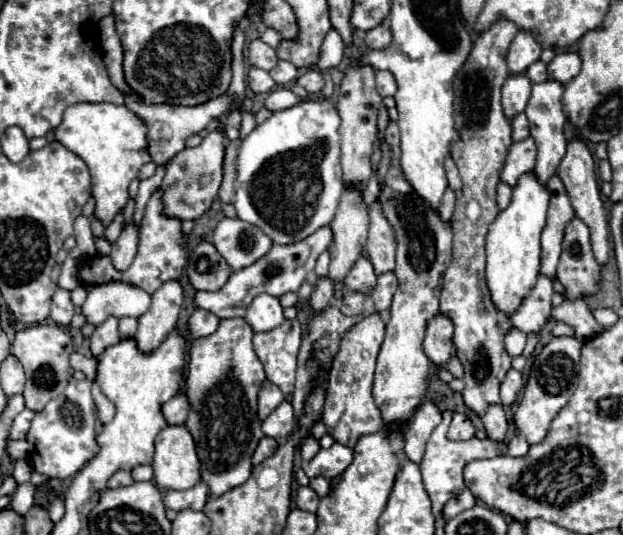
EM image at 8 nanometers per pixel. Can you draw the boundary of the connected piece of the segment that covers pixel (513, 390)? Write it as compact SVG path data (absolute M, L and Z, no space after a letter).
M509 369L505 381L501 383L501 403L503 403L503 407L509 407L509 405L515 403L515 399L519 395L519 391L523 389L523 385L525 385L523 375L515 369Z

